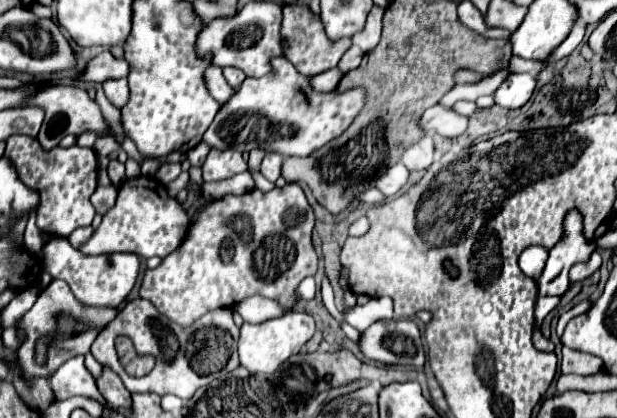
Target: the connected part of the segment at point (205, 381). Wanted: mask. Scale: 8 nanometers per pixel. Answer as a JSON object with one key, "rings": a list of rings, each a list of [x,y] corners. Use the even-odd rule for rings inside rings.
{"rings":[[[133,299],[97,335],[95,343],[91,345],[91,353],[103,367],[113,367],[117,375],[123,375],[121,381],[131,393],[157,393],[161,397],[173,393],[181,399],[191,399],[197,389],[207,387],[213,379],[223,379],[229,371],[233,371],[239,365],[237,339],[239,339],[239,327],[233,323],[229,309],[215,309],[203,315],[197,321],[197,325],[183,329],[177,323],[165,319],[149,301]],[[117,335],[127,335],[133,341],[137,355],[155,357],[155,369],[147,377],[135,379],[123,371],[113,345]]]}

